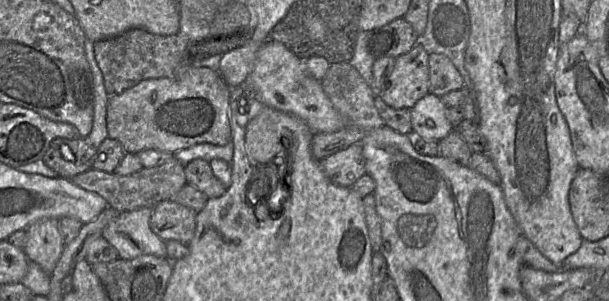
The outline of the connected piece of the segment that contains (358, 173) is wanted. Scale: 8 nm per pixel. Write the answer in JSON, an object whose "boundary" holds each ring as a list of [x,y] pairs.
{"boundary":[[[353,144],[320,161],[330,181],[339,187],[351,187],[366,174],[361,144]]]}

